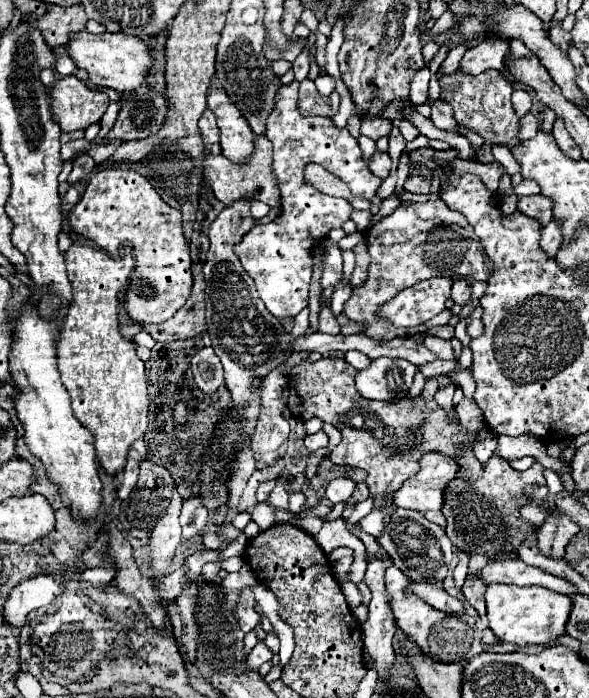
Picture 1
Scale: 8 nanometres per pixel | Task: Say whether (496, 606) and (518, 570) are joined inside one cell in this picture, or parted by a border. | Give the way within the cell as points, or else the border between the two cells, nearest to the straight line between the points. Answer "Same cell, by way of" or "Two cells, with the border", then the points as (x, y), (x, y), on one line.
Two cells, with the border (488, 585), (494, 583), (503, 583), (522, 587), (542, 586), (543, 588), (548, 588), (549, 590), (560, 592), (561, 594), (567, 595), (572, 599)

